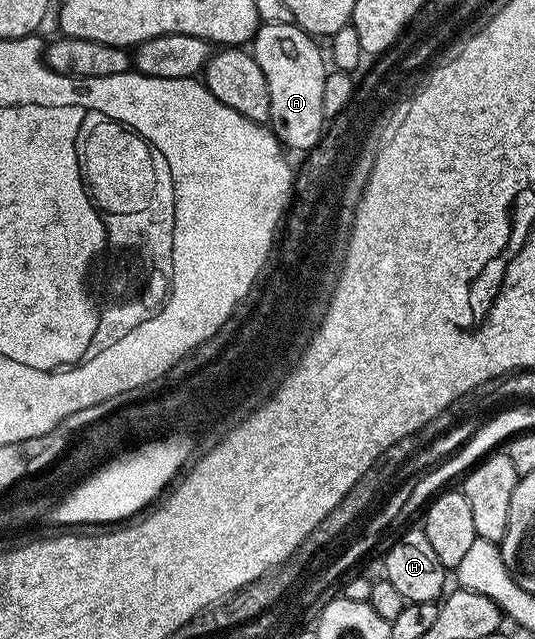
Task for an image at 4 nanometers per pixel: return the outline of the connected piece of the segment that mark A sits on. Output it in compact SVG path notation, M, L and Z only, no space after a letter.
M264 22L255 31L253 53L257 64L261 64L261 72L265 72L265 84L269 84L269 129L288 151L311 151L324 137L321 95L329 72L324 51L319 50L314 37L295 22Z

